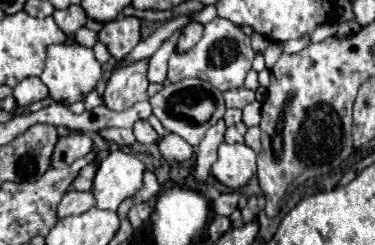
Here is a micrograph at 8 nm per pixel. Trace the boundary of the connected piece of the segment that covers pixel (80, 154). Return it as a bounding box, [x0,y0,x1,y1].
[52,132,92,168]

